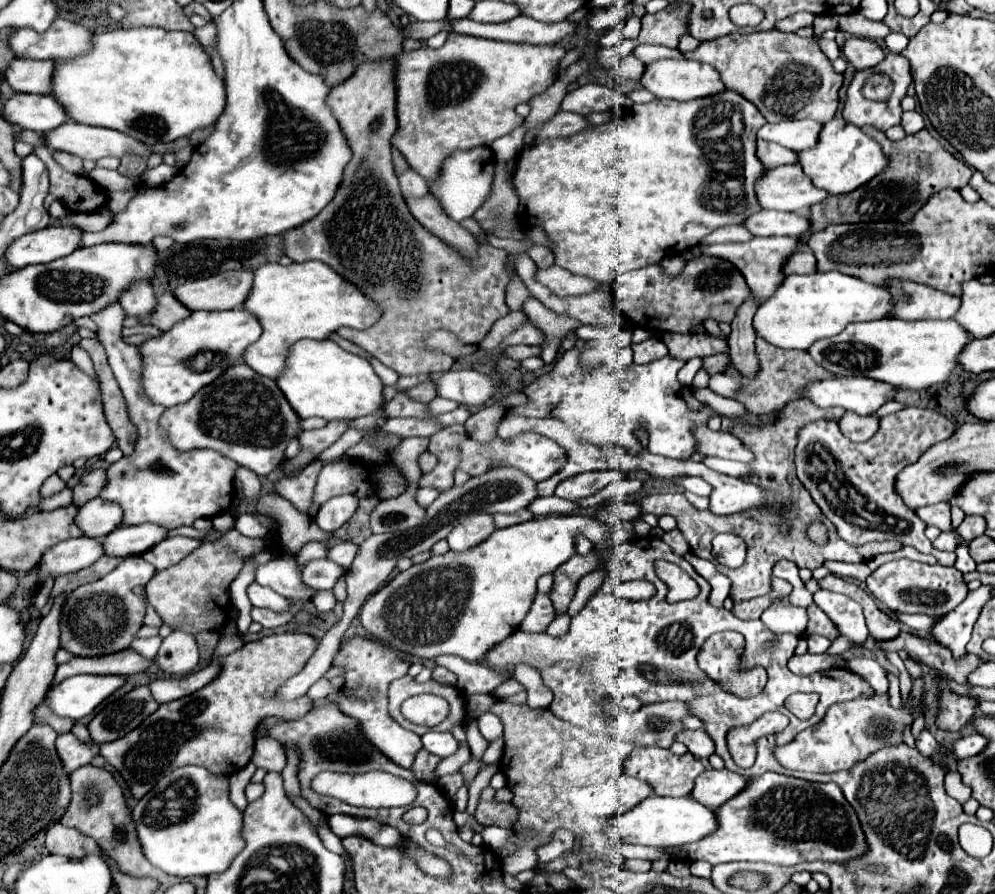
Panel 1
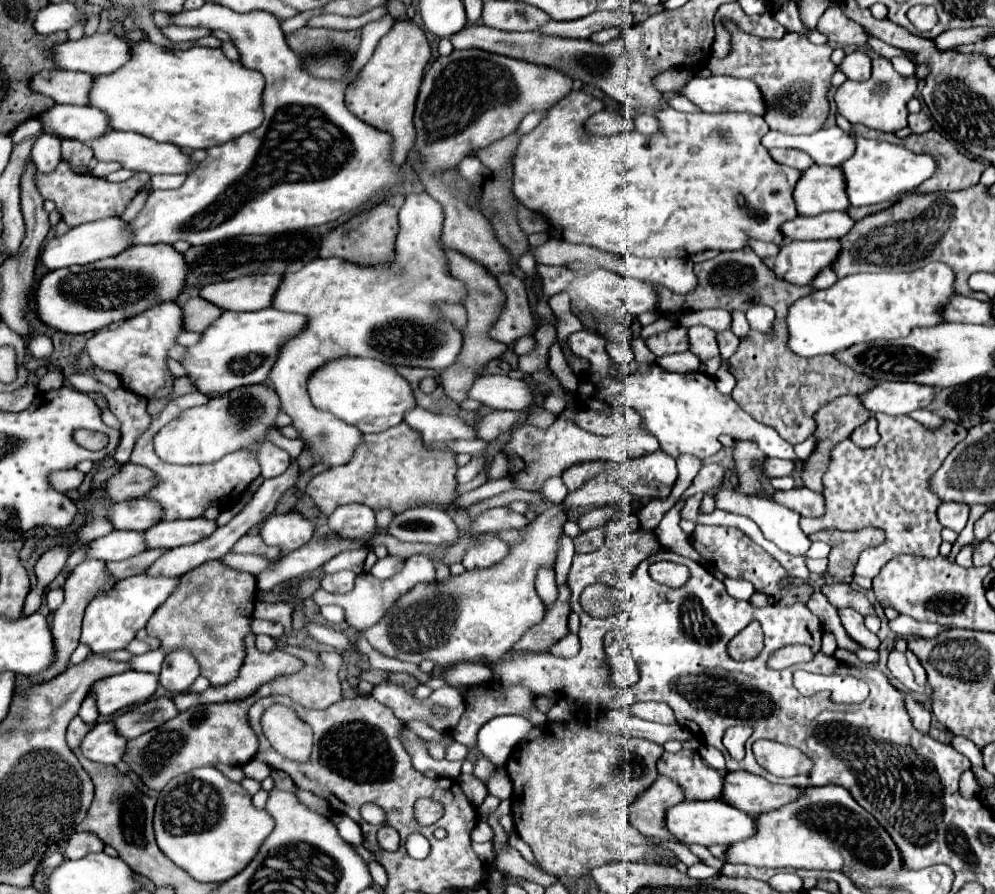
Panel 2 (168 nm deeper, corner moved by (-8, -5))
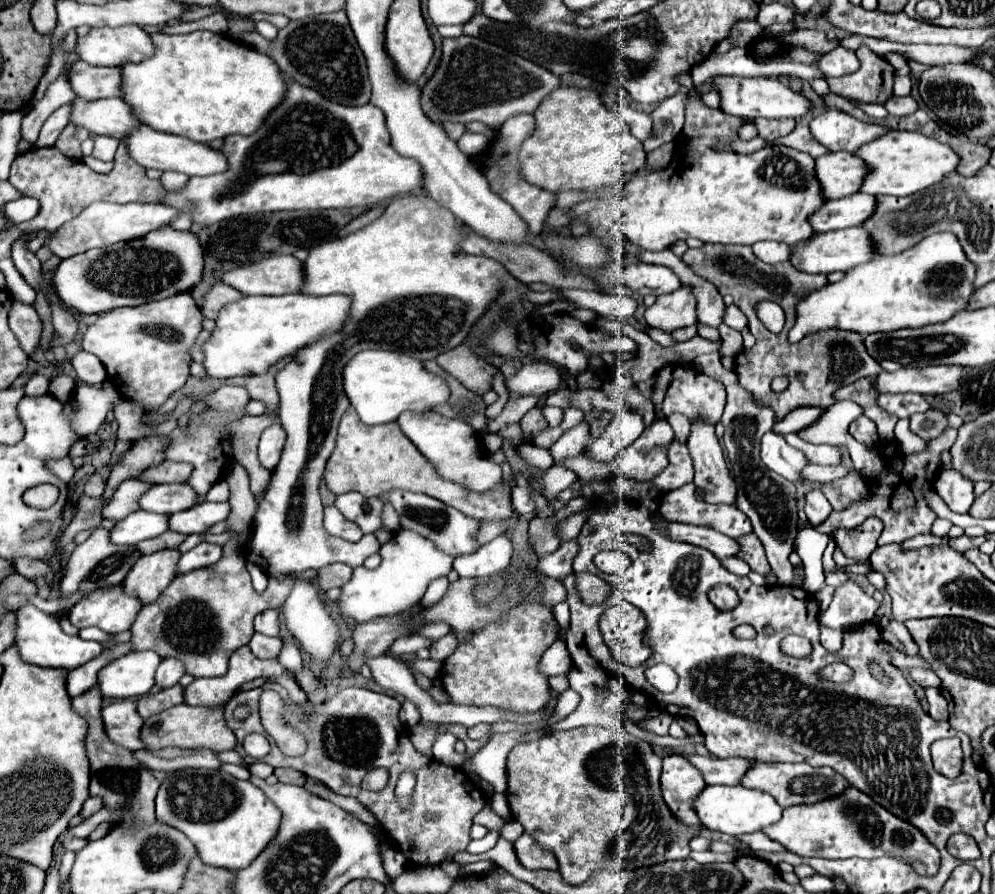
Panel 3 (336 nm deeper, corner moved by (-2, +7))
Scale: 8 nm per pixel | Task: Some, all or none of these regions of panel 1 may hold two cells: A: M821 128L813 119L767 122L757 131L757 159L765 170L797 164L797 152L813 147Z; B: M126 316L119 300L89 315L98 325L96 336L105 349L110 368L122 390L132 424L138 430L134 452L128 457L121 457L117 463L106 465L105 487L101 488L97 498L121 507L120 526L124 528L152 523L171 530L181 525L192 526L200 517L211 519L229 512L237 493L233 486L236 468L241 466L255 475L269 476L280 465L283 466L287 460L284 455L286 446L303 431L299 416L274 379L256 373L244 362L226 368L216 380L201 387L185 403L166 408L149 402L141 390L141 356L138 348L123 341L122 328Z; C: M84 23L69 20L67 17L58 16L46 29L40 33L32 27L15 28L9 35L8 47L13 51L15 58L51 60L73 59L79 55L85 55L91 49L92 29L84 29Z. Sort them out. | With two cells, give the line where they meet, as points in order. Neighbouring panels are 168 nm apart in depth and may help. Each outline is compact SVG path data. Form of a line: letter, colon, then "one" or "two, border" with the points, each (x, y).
A: two, border (757, 138), (773, 141), (796, 152)
B: two, border (166, 408), (158, 423), (179, 450), (212, 448), (239, 465)
C: one

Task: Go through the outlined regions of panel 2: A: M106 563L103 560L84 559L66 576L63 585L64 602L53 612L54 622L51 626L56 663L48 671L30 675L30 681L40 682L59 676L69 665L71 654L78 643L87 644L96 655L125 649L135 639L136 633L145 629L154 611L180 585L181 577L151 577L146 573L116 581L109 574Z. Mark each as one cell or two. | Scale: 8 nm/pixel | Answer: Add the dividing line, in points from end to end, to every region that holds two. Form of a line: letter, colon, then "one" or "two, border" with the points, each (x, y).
A: two, border (117, 581), (108, 591), (97, 594), (84, 608), (80, 627), (80, 642)

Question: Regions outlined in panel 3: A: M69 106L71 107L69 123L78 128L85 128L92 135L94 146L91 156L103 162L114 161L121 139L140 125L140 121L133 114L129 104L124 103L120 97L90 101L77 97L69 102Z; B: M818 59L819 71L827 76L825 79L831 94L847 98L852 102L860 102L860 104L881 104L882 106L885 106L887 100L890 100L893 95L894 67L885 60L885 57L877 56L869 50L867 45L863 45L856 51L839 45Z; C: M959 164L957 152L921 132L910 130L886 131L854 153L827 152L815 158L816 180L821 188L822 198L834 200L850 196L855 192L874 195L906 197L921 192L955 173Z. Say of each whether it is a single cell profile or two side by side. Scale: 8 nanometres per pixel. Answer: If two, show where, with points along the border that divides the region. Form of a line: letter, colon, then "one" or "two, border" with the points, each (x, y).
A: two, border (92, 136), (94, 134), (104, 134), (116, 137), (120, 141)
B: two, border (856, 51), (859, 67), (855, 71), (839, 76), (827, 77)
C: two, border (853, 155), (856, 155), (863, 162), (865, 168), (865, 174), (858, 188), (859, 191)

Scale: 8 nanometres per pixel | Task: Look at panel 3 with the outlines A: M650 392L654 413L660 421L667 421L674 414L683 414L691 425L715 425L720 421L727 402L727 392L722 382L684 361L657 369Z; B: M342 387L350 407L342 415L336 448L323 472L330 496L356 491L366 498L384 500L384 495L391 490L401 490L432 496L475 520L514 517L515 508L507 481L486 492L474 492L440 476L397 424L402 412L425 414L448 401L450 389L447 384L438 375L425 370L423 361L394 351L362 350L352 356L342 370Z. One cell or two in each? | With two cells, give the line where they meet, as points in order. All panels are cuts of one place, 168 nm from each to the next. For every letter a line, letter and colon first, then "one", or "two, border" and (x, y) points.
A: one
B: two, border (350, 407), (363, 423), (379, 424), (396, 421)

